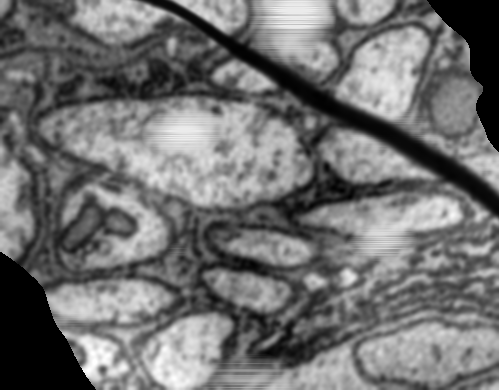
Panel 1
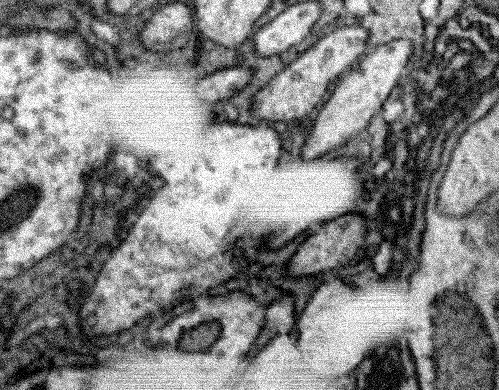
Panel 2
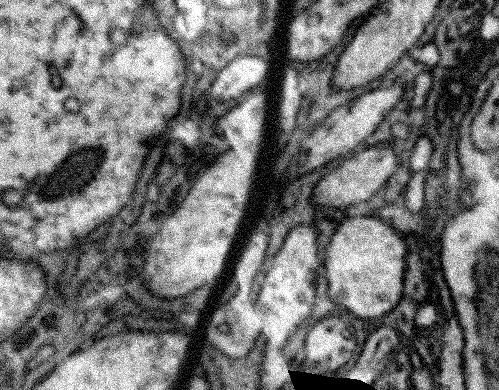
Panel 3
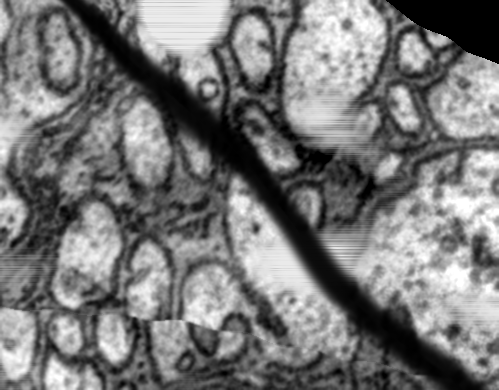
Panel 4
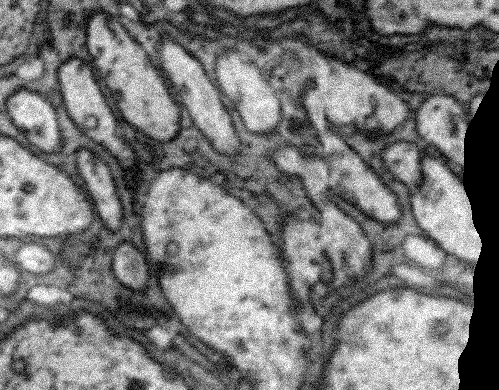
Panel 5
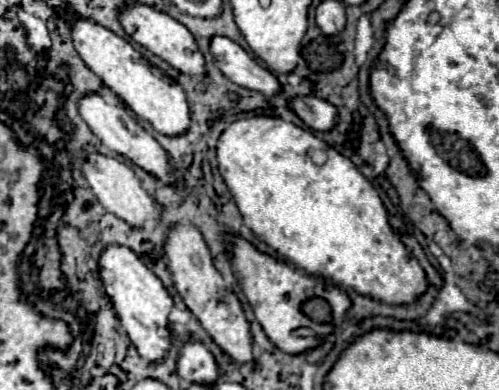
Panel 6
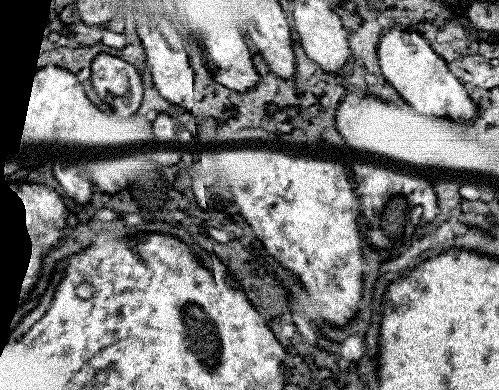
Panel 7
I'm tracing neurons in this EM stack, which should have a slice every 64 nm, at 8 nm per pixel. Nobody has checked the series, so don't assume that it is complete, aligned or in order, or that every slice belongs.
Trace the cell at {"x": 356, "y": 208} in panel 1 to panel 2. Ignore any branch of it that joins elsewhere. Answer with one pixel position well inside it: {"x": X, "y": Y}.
{"x": 357, "y": 98}

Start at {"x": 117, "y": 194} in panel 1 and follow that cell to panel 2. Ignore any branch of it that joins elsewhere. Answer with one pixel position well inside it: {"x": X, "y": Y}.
{"x": 242, "y": 318}

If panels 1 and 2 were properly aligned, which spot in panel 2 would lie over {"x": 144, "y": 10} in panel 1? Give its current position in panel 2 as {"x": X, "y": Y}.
{"x": 54, "y": 192}

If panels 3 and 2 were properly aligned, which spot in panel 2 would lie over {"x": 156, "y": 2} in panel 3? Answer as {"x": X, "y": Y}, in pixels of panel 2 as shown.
{"x": 90, "y": 10}

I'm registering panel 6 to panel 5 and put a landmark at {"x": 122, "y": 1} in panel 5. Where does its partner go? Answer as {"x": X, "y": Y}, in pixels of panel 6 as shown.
{"x": 66, "y": 61}

